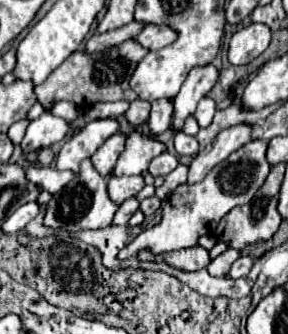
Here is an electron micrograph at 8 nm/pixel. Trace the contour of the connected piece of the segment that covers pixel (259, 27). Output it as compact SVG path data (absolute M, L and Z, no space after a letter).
M251 23L231 37L227 59L235 67L247 65L269 47L269 41L271 41L271 29L263 23Z

